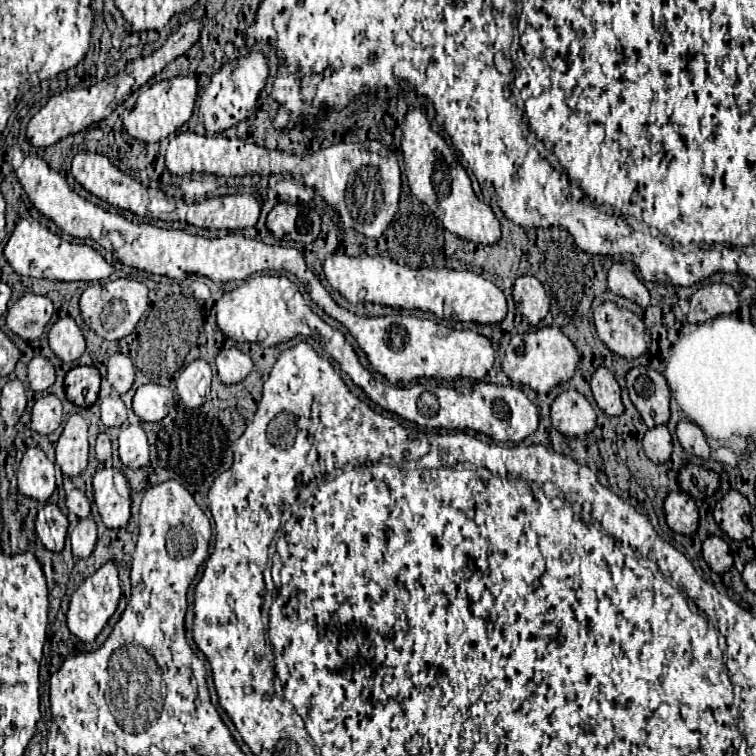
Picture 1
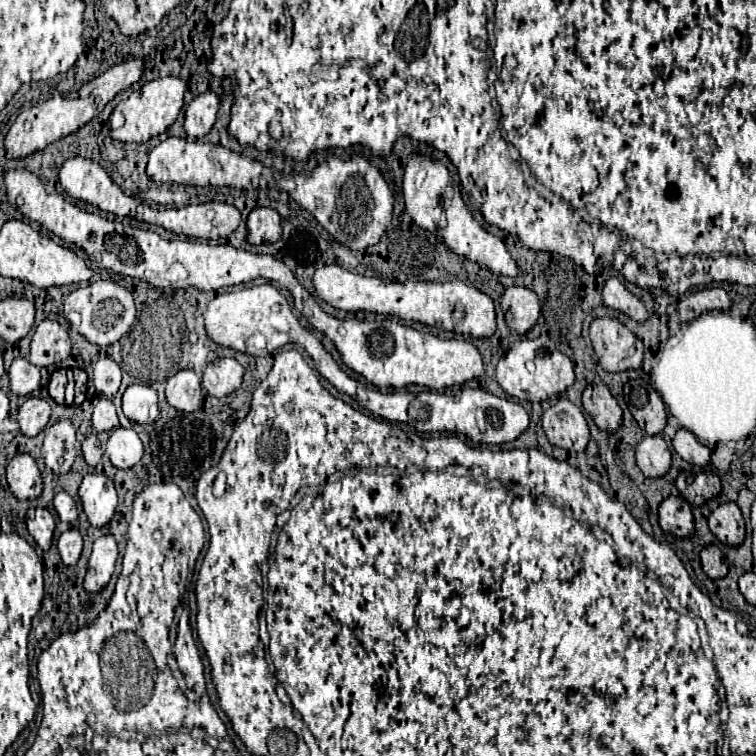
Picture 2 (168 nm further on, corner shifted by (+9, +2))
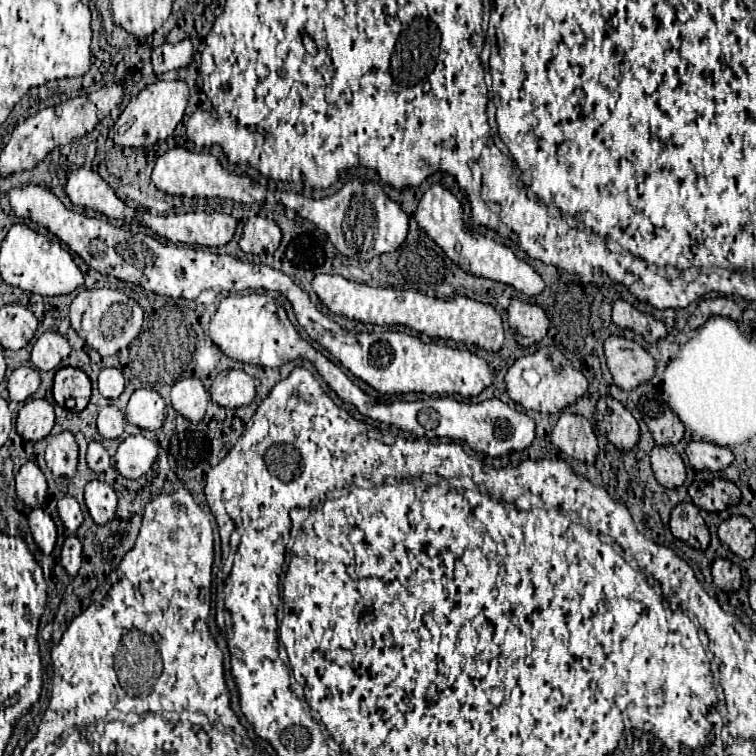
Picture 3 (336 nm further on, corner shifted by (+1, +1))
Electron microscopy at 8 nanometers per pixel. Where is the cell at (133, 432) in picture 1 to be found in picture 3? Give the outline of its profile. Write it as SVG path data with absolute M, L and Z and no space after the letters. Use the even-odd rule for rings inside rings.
M143 434L127 436L119 442L115 452L115 466L121 476L137 480L141 478L155 462L157 446Z

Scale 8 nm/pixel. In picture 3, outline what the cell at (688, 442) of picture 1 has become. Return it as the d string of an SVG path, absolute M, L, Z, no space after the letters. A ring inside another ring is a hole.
M689 442L687 458L695 470L709 470L709 472L725 470L735 460L729 448L709 442Z

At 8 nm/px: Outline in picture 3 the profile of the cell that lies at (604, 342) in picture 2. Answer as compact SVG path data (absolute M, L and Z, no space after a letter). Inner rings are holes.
M609 336L605 342L605 356L613 382L621 390L629 392L639 384L649 382L655 374L651 354L633 340Z

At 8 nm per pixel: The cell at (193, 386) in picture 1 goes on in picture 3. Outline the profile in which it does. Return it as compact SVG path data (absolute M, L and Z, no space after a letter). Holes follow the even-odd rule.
M181 378L171 388L171 406L189 422L201 422L209 402L209 392L197 378Z

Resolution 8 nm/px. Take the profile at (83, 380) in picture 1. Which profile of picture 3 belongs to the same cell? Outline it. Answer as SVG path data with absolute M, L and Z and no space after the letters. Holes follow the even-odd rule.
M59 368L53 384L53 398L59 406L65 406L65 400L73 398L75 410L81 412L91 396L91 380L81 368Z

